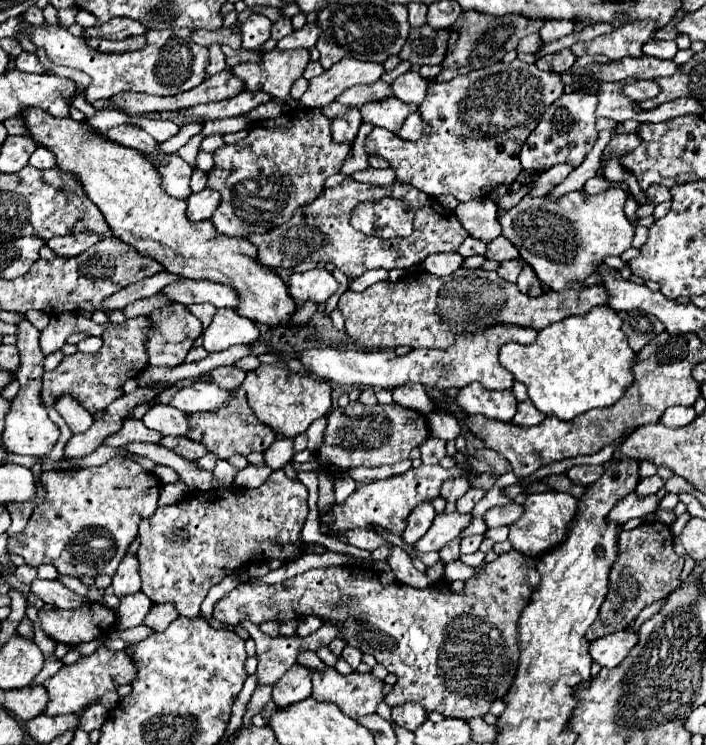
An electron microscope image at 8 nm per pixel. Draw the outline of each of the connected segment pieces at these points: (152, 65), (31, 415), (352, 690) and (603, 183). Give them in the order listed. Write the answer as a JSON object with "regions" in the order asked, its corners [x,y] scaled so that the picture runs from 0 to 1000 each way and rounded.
{"regions":[[[[37,27],[31,38],[23,43],[23,51],[40,48],[51,64],[59,64],[71,83],[99,89],[108,94],[122,97],[130,110],[119,123],[125,140],[142,132],[159,132],[170,123],[201,123],[215,129],[246,129],[263,121],[278,118],[292,107],[292,89],[295,89],[295,64],[280,62],[269,51],[269,40],[263,38],[235,38],[235,40],[210,40],[210,56],[201,67],[173,70],[173,72],[147,72],[130,67],[119,51],[102,48],[88,35],[45,35]]],[[[37,427],[31,432],[25,432],[23,438],[25,438],[25,448],[23,448],[25,459],[23,459],[23,464],[28,470],[28,494],[23,497],[23,507],[28,513],[28,526],[14,540],[14,553],[11,553],[8,574],[6,574],[6,583],[3,583],[3,599],[11,607],[20,607],[20,609],[37,609],[37,612],[62,615],[76,601],[76,596],[79,596],[79,591],[85,585],[85,577],[68,561],[65,545],[59,542],[59,534],[57,534],[59,502],[62,502],[62,494],[59,494],[62,475],[59,475],[57,462],[54,462],[57,446]]],[[[465,894],[459,902],[442,899],[442,918],[442,937],[476,945],[496,964],[533,956],[535,942],[544,937],[541,913],[530,910],[527,905],[507,902],[484,907],[470,894]]],[[[844,236],[844,239],[836,239],[836,242],[830,244],[827,255],[833,255],[833,260],[844,260],[844,258],[858,255],[858,252],[864,252],[864,250],[873,250],[873,247],[867,247],[867,244],[864,244],[864,242],[858,242],[858,239]]]]}

